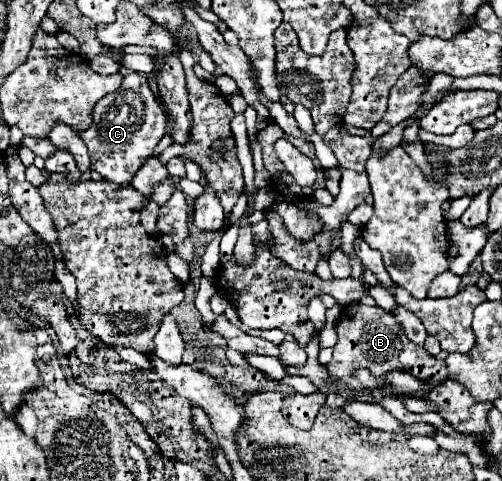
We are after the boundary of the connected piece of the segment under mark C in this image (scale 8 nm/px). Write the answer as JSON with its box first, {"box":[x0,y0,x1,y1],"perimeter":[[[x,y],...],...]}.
{"box":[78,72,168,186],"perimeter":[[[132,72],[124,76],[120,90],[98,100],[92,110],[92,126],[88,130],[80,130],[78,136],[88,146],[92,170],[96,170],[108,182],[126,186],[136,176],[138,168],[154,154],[154,148],[164,136],[166,126],[168,118],[150,90],[148,78],[144,74]]]}

